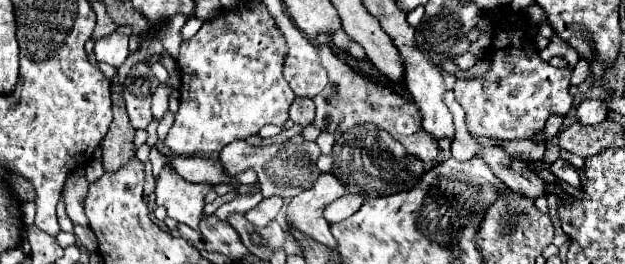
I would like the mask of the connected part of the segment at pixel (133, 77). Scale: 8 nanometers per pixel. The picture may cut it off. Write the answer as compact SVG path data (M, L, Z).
M137 62L131 68L131 74L127 76L125 84L123 84L123 98L125 98L125 106L131 118L133 128L147 128L153 120L151 114L151 98L153 92L157 90L159 82L155 78L155 74L151 72L151 66L145 62Z

